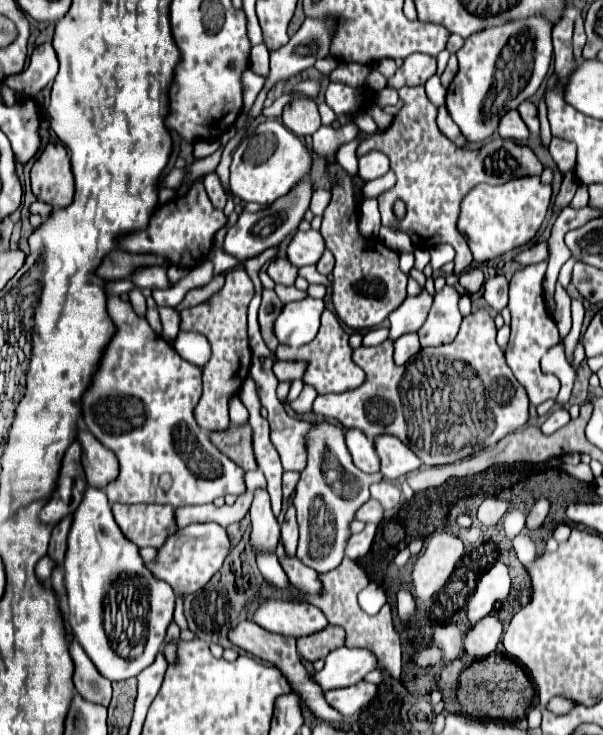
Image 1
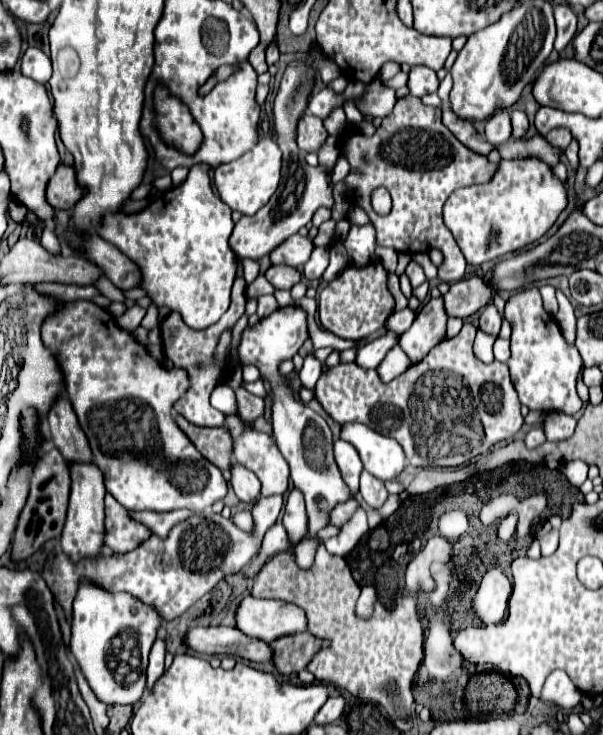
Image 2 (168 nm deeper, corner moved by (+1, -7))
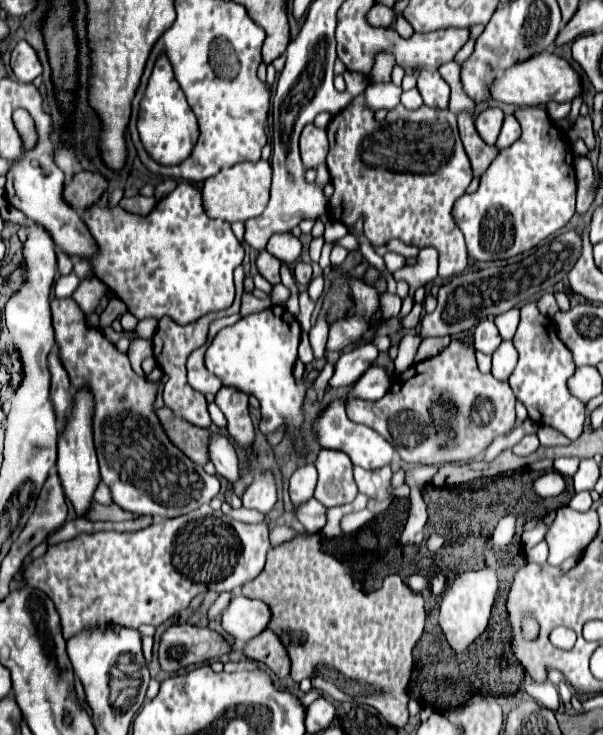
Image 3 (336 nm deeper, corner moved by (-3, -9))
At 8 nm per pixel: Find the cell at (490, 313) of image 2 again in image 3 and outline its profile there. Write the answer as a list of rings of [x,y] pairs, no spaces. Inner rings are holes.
[[[481,320],[475,328],[475,350],[483,354],[493,354],[501,344],[501,336],[497,326],[491,320]]]

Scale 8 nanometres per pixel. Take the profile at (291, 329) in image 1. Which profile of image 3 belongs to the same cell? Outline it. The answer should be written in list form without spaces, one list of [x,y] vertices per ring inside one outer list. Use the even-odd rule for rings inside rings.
[[[271,306],[263,312],[243,316],[237,324],[219,330],[205,350],[205,368],[213,372],[223,386],[255,396],[261,402],[259,430],[263,434],[275,432],[287,420],[289,428],[299,430],[303,424],[305,386],[293,378],[293,364],[299,346],[299,322],[283,306]]]

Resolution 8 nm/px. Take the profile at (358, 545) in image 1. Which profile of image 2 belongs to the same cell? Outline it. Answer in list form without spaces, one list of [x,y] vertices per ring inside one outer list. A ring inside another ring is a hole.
[[[357,510],[357,512],[353,514],[353,518],[341,528],[341,532],[339,532],[337,538],[325,540],[325,548],[327,548],[331,554],[335,554],[335,556],[345,558],[345,556],[349,556],[349,554],[357,548],[357,544],[361,542],[361,538],[363,538],[367,532],[369,532],[367,514],[365,514],[365,510]]]

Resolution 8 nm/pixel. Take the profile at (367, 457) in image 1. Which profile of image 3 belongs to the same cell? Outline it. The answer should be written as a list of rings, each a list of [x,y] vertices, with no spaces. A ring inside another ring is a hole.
[[[321,450],[315,460],[319,474],[313,498],[323,506],[341,506],[357,496],[357,486],[353,482],[353,464],[347,454],[339,450]]]

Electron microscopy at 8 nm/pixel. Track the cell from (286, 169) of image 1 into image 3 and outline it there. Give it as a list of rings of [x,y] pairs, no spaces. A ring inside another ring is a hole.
[[[265,160],[259,162],[241,162],[231,168],[223,168],[223,172],[211,176],[203,182],[201,196],[205,204],[205,212],[209,218],[219,218],[229,224],[241,220],[249,220],[259,216],[269,200],[269,186],[271,186],[271,166]]]

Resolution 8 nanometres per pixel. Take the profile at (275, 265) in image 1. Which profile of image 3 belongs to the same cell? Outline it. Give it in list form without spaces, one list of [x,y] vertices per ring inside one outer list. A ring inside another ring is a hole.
[[[263,250],[263,252],[257,254],[255,264],[257,264],[259,274],[261,274],[267,282],[271,282],[271,284],[279,284],[279,282],[281,282],[281,278],[279,278],[279,266],[281,266],[281,262],[275,260],[275,256],[271,256],[267,250]]]

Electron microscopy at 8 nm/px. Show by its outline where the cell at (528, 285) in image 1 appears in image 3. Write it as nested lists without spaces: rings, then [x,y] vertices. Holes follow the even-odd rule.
[[[529,302],[521,308],[521,322],[513,344],[519,352],[519,362],[509,378],[509,386],[515,392],[517,400],[521,400],[529,412],[529,418],[539,426],[551,426],[565,434],[569,440],[577,440],[583,432],[585,406],[571,396],[567,388],[567,380],[575,372],[575,364],[567,346],[557,338],[557,332],[547,316],[537,310],[535,302]]]

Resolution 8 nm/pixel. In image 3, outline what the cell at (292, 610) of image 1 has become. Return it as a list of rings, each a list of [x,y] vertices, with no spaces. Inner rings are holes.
[[[233,596],[229,606],[221,614],[223,630],[235,640],[245,642],[267,628],[271,612],[261,600],[251,600],[245,596]]]

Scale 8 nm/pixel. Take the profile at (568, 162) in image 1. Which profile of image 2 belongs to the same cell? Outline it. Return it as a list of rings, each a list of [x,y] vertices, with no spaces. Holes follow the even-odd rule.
[[[557,128],[557,130],[551,130],[547,136],[545,136],[547,140],[549,140],[549,144],[553,144],[555,148],[559,148],[561,152],[565,152],[567,150],[567,146],[571,144],[571,134],[569,134],[569,130],[565,130],[565,128]]]

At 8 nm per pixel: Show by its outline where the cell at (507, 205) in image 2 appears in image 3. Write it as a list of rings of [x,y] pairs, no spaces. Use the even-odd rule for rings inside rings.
[[[517,108],[513,116],[519,118],[521,124],[519,140],[497,152],[491,166],[479,178],[477,192],[461,196],[453,210],[453,216],[465,236],[467,252],[475,260],[507,260],[511,256],[523,254],[535,248],[547,236],[567,226],[575,214],[577,184],[569,136],[549,118],[545,108]]]

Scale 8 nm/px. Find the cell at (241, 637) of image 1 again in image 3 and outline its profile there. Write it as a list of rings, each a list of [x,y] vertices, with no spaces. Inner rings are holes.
[[[173,624],[161,634],[159,666],[165,672],[177,672],[227,652],[229,646],[217,632],[191,624]]]

